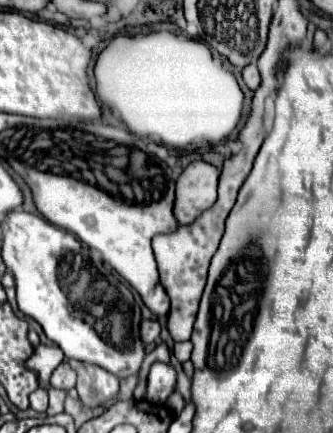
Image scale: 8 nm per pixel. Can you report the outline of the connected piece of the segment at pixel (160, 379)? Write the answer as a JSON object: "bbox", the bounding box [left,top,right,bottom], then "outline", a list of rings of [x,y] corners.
{"bbox":[148,363,176,401],"outline":[[[154,363],[148,375],[148,393],[158,393],[158,397],[164,397],[166,401],[168,395],[174,391],[174,387],[176,387],[176,371],[172,369],[172,365]]]}

